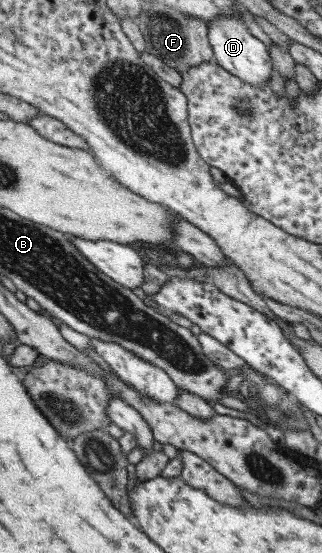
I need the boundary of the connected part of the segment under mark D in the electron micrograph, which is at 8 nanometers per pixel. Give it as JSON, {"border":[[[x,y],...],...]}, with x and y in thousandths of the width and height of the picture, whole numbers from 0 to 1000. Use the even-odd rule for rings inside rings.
{"border":[[[730,29],[677,31],[665,40],[640,42],[640,49],[643,72],[661,92],[661,108],[689,125],[739,139],[745,146],[758,146],[758,152],[789,154],[789,157],[807,157],[839,143],[848,118],[832,90],[814,76],[770,58],[752,38]]]}

